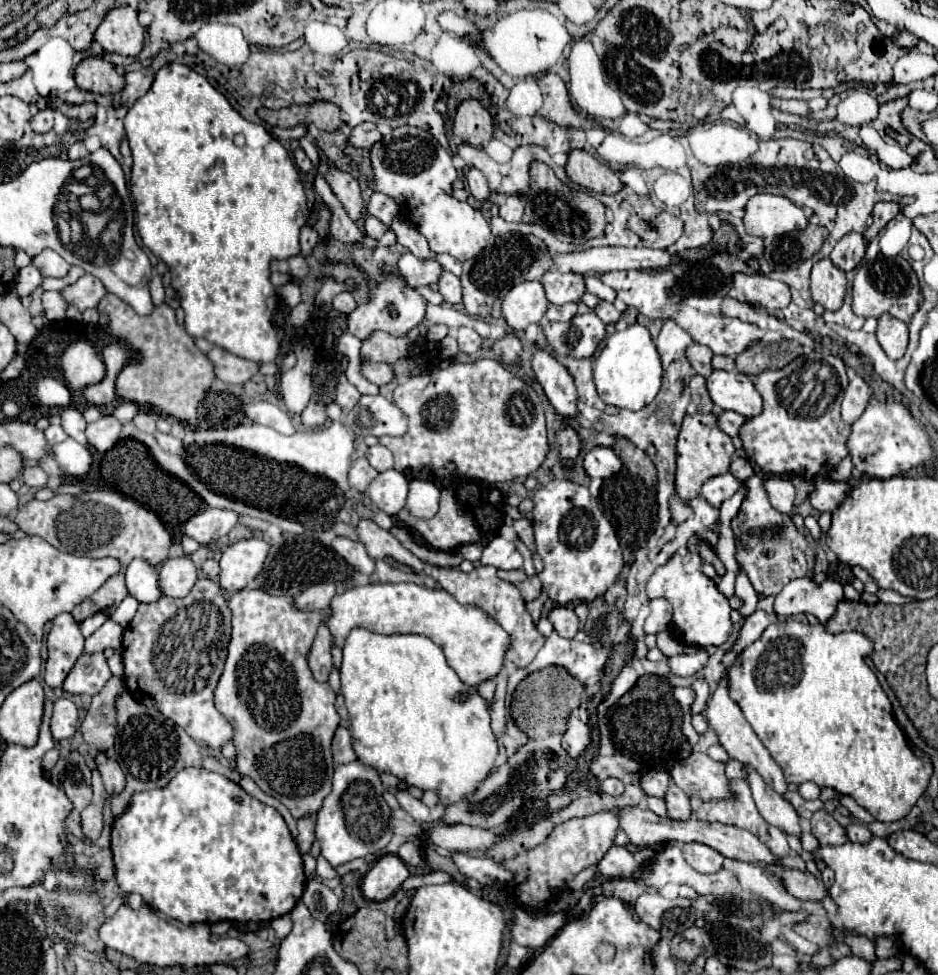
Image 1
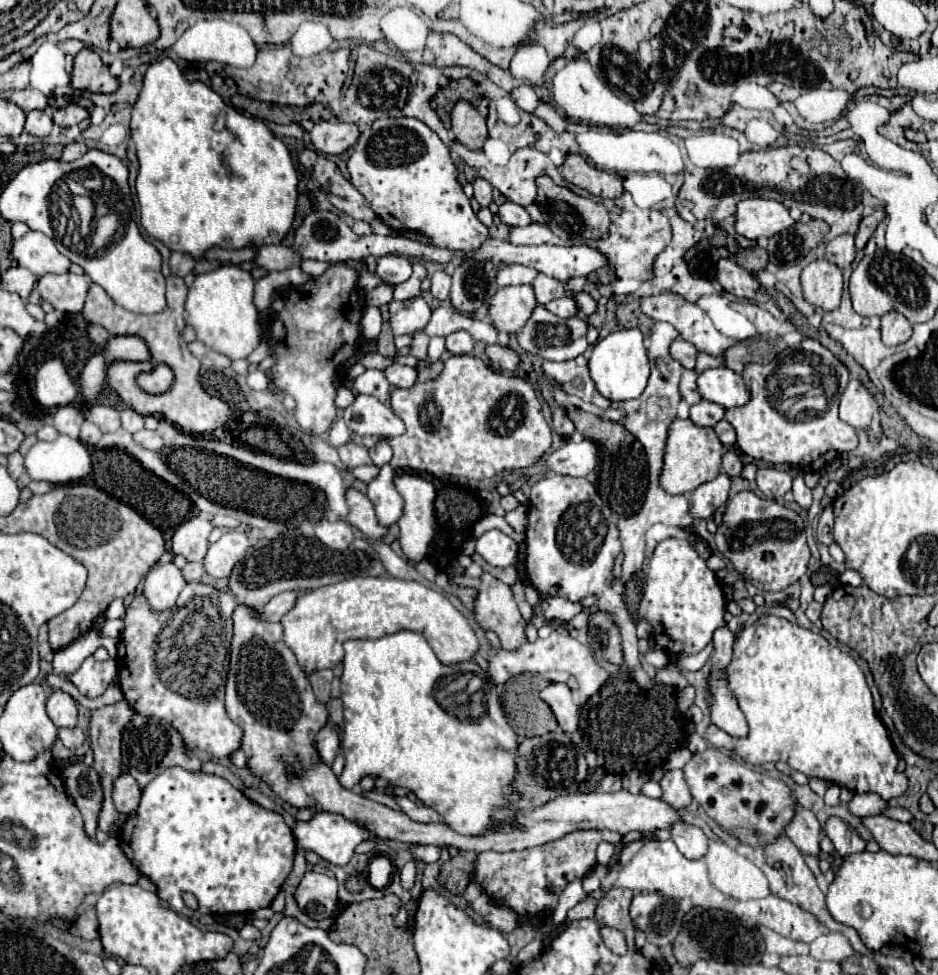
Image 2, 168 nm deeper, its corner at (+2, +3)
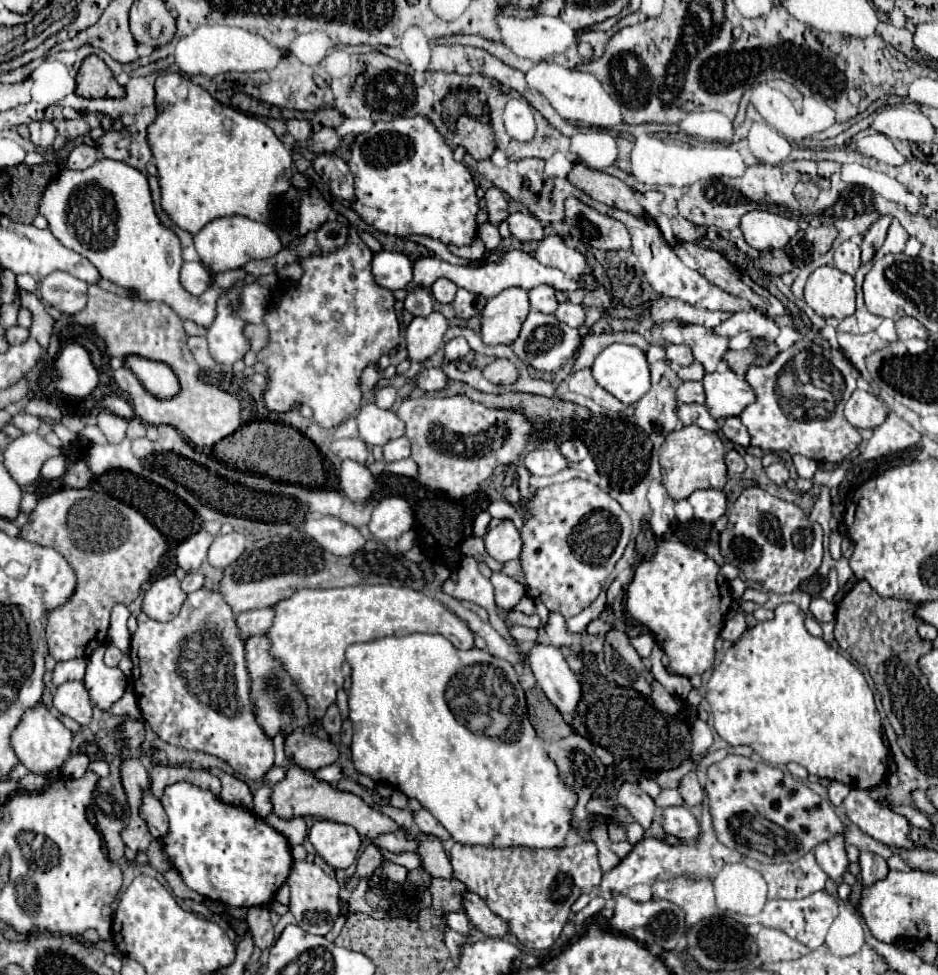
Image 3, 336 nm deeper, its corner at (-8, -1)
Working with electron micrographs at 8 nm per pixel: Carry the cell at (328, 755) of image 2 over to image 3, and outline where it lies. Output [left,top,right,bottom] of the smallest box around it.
[285,730,339,770]

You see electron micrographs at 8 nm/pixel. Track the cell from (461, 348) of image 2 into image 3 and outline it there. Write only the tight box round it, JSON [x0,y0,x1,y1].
[443,338,471,362]

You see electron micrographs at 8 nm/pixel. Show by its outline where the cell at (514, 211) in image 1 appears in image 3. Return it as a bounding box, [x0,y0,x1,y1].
[507,212,543,240]

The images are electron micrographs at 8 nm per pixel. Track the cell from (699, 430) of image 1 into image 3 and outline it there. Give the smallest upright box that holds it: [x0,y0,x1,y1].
[659,426,727,500]

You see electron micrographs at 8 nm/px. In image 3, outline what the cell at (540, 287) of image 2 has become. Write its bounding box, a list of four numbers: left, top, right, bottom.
[527,286,557,314]

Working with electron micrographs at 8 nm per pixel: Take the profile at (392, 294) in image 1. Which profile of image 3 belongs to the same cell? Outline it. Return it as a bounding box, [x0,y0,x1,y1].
[405,312,449,362]

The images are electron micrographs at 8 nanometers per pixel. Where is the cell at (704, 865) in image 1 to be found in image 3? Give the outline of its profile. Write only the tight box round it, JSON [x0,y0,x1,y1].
[663,806,701,840]

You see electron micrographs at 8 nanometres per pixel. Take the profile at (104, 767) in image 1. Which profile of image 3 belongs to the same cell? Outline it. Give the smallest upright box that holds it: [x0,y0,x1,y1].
[141,790,167,840]

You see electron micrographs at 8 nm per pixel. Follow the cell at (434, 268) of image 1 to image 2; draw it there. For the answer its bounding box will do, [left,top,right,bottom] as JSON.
[377,254,413,284]

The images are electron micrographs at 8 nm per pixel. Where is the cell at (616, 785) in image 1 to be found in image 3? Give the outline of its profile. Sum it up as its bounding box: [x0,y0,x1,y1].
[615,784,655,830]

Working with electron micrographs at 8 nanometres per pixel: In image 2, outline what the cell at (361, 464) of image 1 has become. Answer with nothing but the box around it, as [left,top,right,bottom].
[337,442,371,468]

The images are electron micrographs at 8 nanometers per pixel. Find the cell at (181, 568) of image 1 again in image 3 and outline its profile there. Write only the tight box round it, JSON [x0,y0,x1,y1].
[141,574,187,622]

